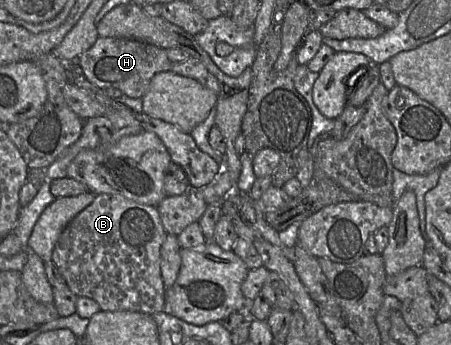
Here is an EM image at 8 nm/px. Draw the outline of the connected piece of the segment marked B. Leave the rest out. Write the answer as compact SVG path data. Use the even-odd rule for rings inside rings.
M99 194L63 230L53 249L52 260L70 290L78 297L92 298L101 310L136 311L152 315L164 311L165 289L160 249L167 234L157 207L120 195Z

